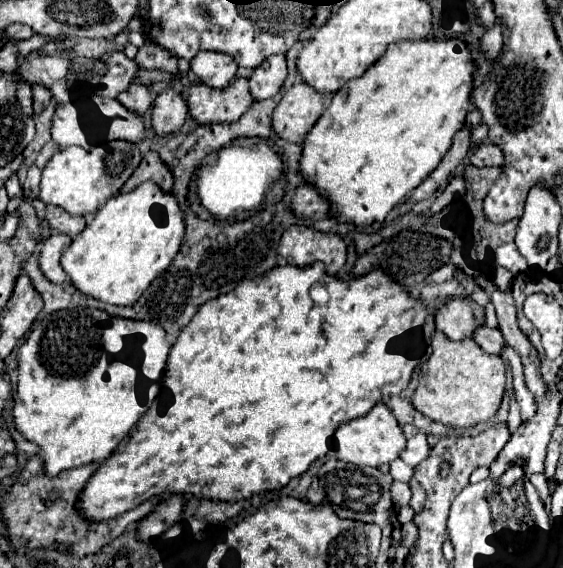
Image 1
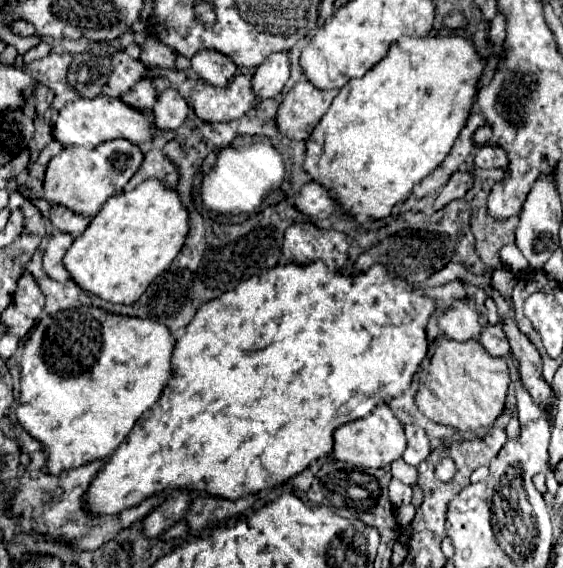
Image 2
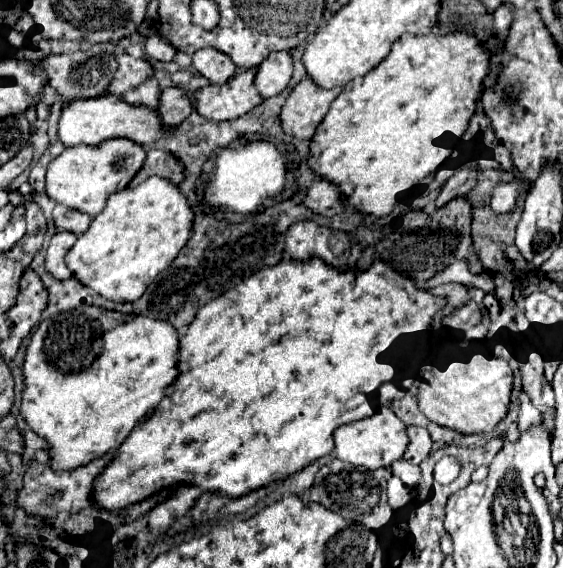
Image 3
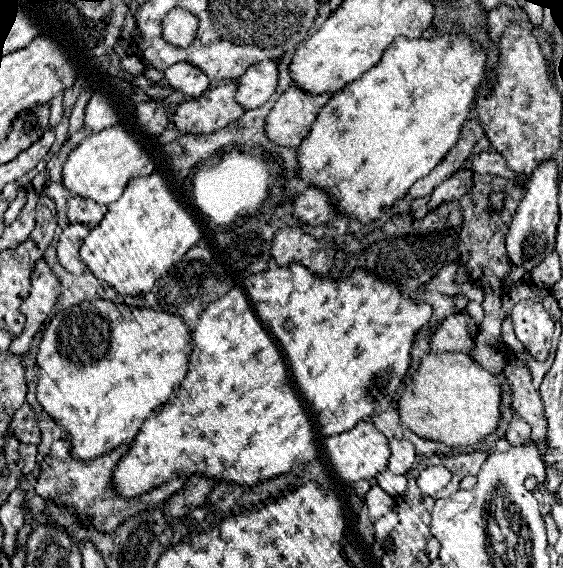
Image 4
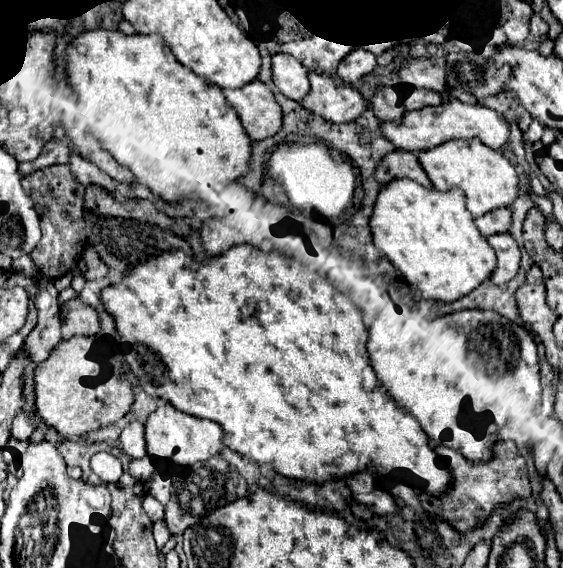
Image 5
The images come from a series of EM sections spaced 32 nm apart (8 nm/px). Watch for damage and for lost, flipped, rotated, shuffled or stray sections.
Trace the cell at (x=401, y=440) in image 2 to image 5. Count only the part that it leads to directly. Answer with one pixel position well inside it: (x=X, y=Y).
(x=171, y=436)

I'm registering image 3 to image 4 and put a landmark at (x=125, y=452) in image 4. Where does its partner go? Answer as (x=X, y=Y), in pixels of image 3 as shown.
(x=113, y=459)

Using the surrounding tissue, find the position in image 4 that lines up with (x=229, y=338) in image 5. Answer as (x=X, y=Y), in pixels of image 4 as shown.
(x=307, y=355)

